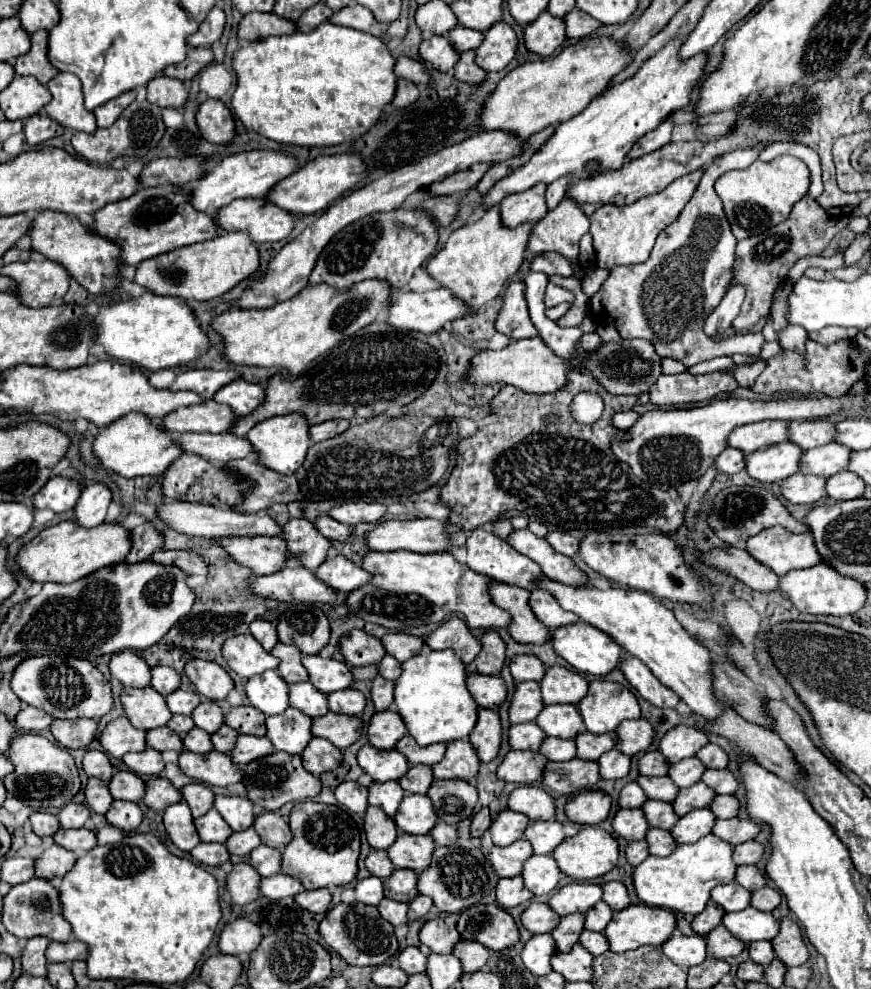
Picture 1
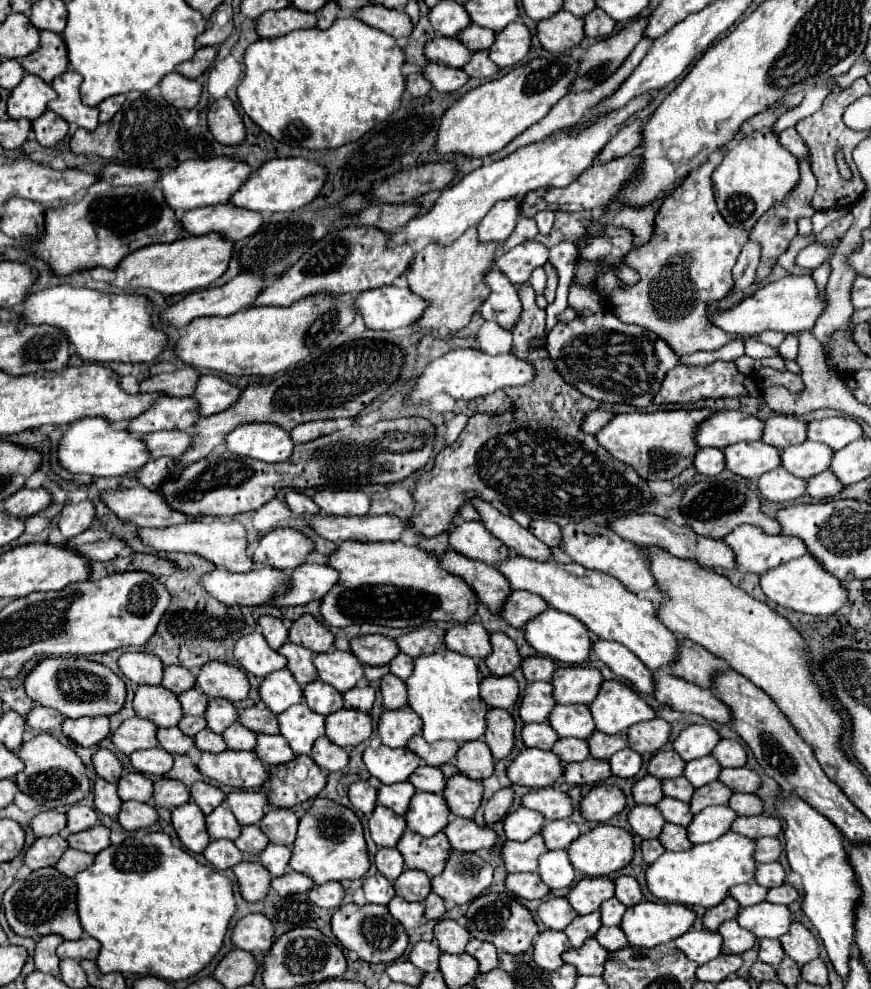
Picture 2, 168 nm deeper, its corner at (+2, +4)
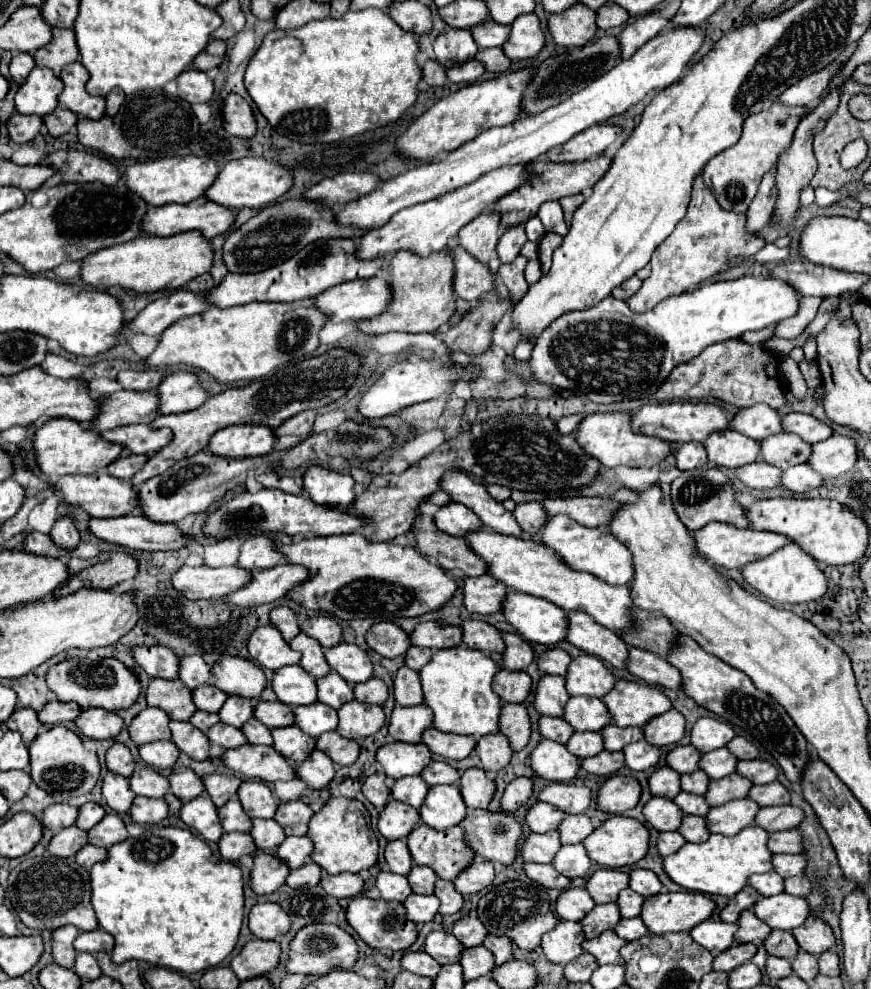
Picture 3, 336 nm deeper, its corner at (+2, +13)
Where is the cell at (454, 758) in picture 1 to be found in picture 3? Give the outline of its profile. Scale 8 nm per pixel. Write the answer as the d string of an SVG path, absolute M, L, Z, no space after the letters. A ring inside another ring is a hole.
M490 733L488 737L480 737L476 741L474 753L480 757L484 771L502 769L510 763L510 757L512 757L508 739L502 733Z

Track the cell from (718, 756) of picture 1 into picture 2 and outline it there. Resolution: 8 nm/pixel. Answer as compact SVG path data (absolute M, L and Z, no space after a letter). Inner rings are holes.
M720 740L720 744L714 748L712 756L718 762L734 762L734 764L720 764L720 766L744 766L746 764L744 748L736 740Z

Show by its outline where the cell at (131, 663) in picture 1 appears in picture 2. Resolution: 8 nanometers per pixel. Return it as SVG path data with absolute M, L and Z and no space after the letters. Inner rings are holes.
M126 652L118 660L124 676L136 684L160 684L164 674L164 664L160 658L144 652Z

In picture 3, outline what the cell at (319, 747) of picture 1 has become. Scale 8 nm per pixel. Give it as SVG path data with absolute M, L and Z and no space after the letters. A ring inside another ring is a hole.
M336 731L322 733L316 739L316 749L324 751L336 765L352 765L360 753L360 745L356 741L344 739Z

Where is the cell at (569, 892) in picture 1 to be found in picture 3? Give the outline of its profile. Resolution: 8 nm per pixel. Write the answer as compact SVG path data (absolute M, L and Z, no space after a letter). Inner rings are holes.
M598 869L590 875L586 883L586 891L592 895L596 903L612 903L616 901L620 889L628 887L628 873L616 869Z

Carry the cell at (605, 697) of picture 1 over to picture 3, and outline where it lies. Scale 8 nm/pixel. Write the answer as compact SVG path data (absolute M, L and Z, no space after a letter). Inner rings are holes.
M618 679L612 691L602 697L602 703L608 709L612 723L618 727L642 727L648 719L672 707L668 697L658 687L626 679Z

